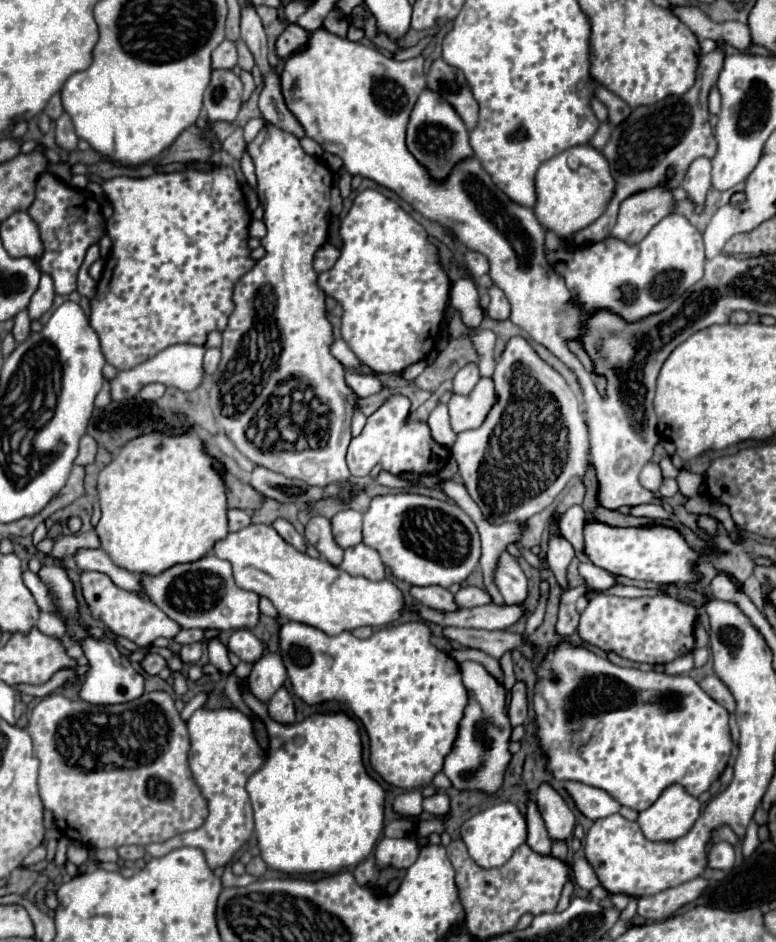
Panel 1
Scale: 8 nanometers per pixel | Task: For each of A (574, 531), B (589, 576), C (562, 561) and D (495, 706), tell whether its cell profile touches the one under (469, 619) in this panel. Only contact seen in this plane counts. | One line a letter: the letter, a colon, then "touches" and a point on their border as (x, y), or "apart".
A: apart
B: apart
C: apart
D: apart

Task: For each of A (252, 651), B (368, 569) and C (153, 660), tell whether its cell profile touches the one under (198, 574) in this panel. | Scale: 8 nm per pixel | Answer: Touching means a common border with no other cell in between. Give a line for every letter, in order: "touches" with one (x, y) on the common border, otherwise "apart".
A: touches (242, 628)
B: apart
C: apart

